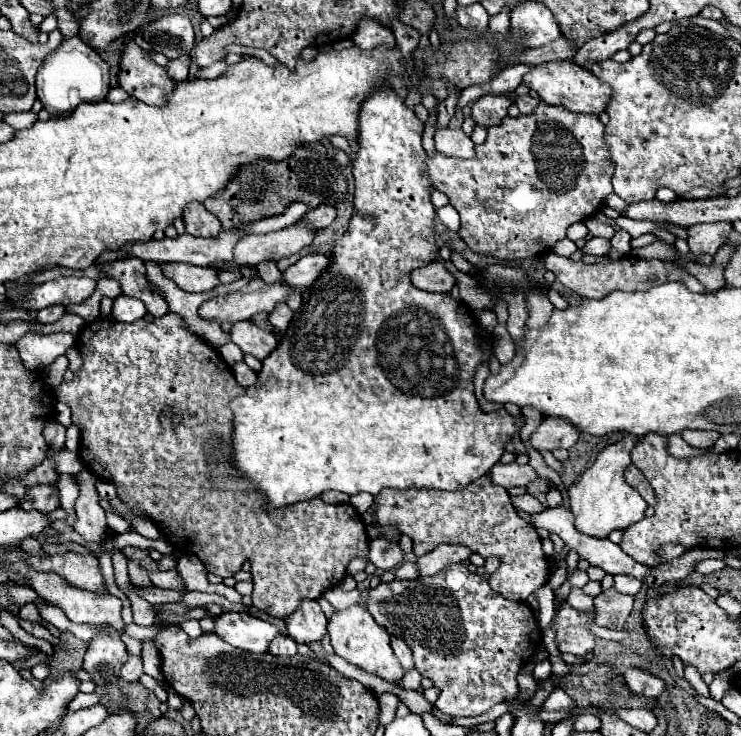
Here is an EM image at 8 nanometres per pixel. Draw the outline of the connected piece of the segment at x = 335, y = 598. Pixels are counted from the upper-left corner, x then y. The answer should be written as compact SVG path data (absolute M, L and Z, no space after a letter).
M339 587L327 590L323 596L337 610L345 609L353 604L359 603L359 591L344 592Z

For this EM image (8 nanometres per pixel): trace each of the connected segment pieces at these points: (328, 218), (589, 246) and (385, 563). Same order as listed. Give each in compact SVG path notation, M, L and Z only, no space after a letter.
M326 205L316 207L314 211L306 213L302 219L306 223L314 223L316 229L324 229L324 227L328 227L336 219L336 207L326 207Z
M592 237L586 241L586 245L582 247L584 255L606 255L610 251L610 241L608 239L600 239L600 237Z
M386 537L370 539L370 561L380 571L392 571L404 559L404 553L398 543L388 541Z

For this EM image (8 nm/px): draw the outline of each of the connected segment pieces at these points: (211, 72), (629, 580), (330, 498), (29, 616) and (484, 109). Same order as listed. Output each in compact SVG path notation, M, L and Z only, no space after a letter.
M218 61L218 63L210 65L210 67L200 67L194 77L196 77L196 79L214 79L214 77L222 75L226 69L228 69L228 65L226 65L224 61Z
M616 575L614 589L620 591L620 593L636 595L638 593L638 579L636 577L630 577L630 575Z
M327 491L321 495L322 500L325 503L330 504L344 504L349 503L350 496L346 493L338 492L338 491Z
M28 604L20 608L19 617L31 623L38 623L43 625L43 619L41 618L35 605Z
M484 95L472 105L472 119L480 127L492 127L498 125L504 117L508 107L512 105L510 97L498 97L498 95Z

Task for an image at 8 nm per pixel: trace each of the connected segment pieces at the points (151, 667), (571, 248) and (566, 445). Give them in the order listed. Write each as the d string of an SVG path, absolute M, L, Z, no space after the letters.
M152 641L143 642L141 657L144 673L158 680L163 679L160 665L161 657Z
M562 239L562 241L558 241L558 243L552 247L552 251L554 251L556 255L562 255L562 257L570 257L576 249L578 249L578 247L576 247L570 239Z
M546 417L538 429L532 433L530 437L530 445L538 451L548 449L570 449L576 441L578 441L578 429L570 427L570 423L566 423L564 419L554 419L554 417Z

